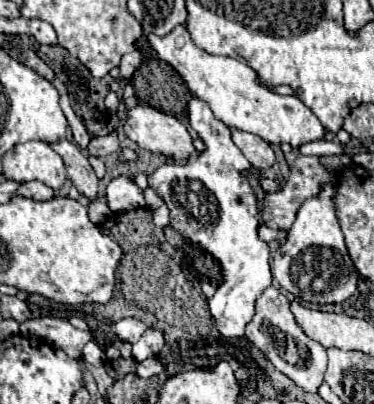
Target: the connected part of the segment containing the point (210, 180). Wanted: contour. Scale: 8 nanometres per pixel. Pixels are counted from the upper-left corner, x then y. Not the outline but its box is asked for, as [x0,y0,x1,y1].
[147,98,273,338]

